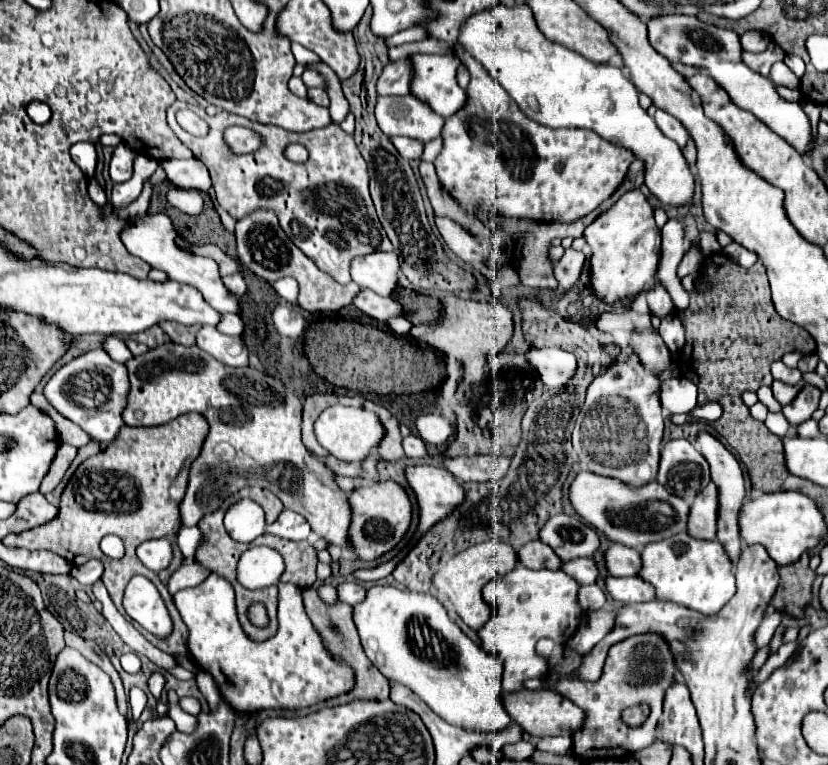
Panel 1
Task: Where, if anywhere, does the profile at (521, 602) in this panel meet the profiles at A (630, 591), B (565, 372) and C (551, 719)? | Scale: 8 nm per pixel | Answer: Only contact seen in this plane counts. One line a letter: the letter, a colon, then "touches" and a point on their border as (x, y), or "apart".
A: apart
B: apart
C: touches (514, 691)

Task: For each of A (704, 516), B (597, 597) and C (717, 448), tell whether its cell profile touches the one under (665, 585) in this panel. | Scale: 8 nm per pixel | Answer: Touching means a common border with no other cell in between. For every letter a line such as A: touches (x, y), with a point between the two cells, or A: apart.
A: touches (699, 538)
B: apart
C: touches (725, 550)

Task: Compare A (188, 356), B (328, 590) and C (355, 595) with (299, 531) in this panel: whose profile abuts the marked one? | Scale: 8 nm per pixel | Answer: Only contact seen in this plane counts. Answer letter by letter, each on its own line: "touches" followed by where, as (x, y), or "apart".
A: touches (303, 517)
B: apart
C: apart

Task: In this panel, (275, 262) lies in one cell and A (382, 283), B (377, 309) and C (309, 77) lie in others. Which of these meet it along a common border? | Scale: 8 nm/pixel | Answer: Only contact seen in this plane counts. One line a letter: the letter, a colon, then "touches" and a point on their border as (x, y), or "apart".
A: touches (357, 284)
B: touches (356, 296)
C: apart

